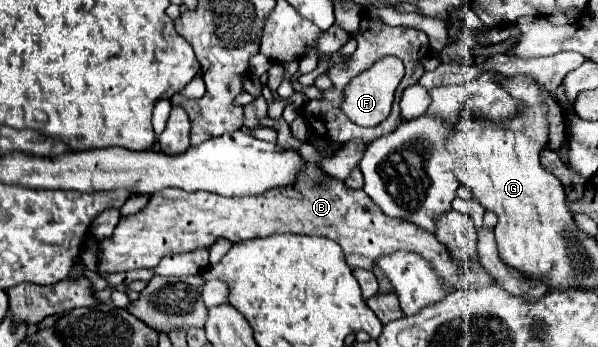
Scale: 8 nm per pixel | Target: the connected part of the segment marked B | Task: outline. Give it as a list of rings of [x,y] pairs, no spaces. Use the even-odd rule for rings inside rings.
[[[311,162],[307,164],[307,170],[299,176],[299,180],[295,184],[271,188],[259,196],[245,196],[245,198],[231,196],[231,198],[227,198],[227,196],[217,196],[213,192],[181,192],[181,190],[161,190],[161,192],[153,194],[143,210],[139,210],[137,214],[123,216],[119,220],[119,224],[115,226],[113,234],[109,238],[99,240],[97,272],[99,274],[113,274],[113,272],[125,272],[125,270],[137,270],[137,268],[155,268],[167,252],[189,252],[189,250],[195,250],[199,246],[211,246],[219,236],[225,236],[231,242],[241,242],[241,240],[265,238],[265,236],[273,236],[273,234],[313,234],[313,236],[323,236],[323,238],[335,240],[343,248],[345,260],[351,268],[367,268],[367,270],[375,272],[375,276],[379,278],[379,284],[381,284],[379,292],[393,292],[393,288],[391,288],[389,280],[377,270],[375,260],[379,256],[391,254],[395,250],[419,252],[421,256],[425,256],[433,264],[435,272],[453,288],[475,290],[475,288],[489,286],[493,282],[493,278],[485,270],[477,272],[475,268],[471,268],[467,272],[461,272],[457,268],[455,260],[451,258],[449,250],[433,234],[405,222],[405,220],[385,216],[383,212],[377,210],[377,206],[369,200],[369,196],[365,196],[363,190],[347,188],[343,182],[325,176],[317,168],[317,164],[311,164]]]

